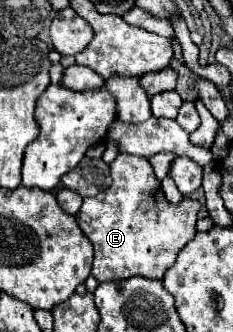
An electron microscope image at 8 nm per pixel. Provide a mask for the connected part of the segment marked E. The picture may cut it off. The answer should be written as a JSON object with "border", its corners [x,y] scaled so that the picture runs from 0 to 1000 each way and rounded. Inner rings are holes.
{"border":[[[524,461],[506,467],[506,479],[489,479],[489,491],[472,491],[472,527],[481,527],[481,557],[464,569],[446,569],[438,581],[421,581],[412,593],[369,593],[343,636],[326,642],[326,666],[343,678],[343,690],[369,702],[369,714],[386,720],[386,732],[403,738],[403,798],[395,798],[395,828],[421,840],[421,852],[438,846],[524,846],[524,840],[549,840],[549,834],[584,834],[584,828],[609,828],[609,834],[635,834],[635,840],[695,840],[704,822],[747,798],[755,786],[755,768],[790,750],[790,738],[841,708],[841,660],[850,660],[850,636],[858,636],[858,611],[841,599],[807,599],[790,593],[764,617],[738,617],[712,593],[704,593],[704,575],[635,491],[635,479],[618,473],[592,473],[592,467],[558,467],[558,461]]]}

